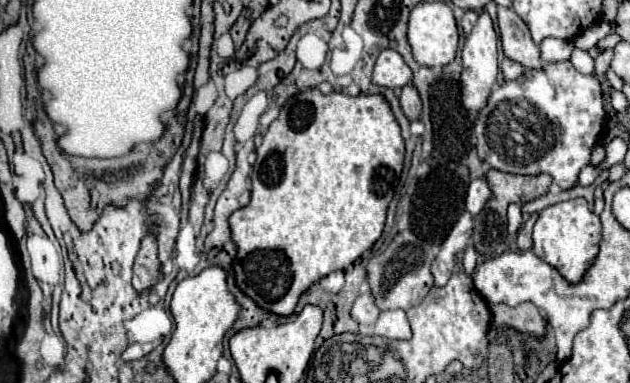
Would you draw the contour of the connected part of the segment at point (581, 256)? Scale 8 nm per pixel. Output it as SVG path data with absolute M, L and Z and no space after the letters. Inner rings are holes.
M572 199L552 207L546 207L534 225L534 247L532 251L560 271L570 283L578 283L598 253L602 237L600 217L588 209L586 200Z

